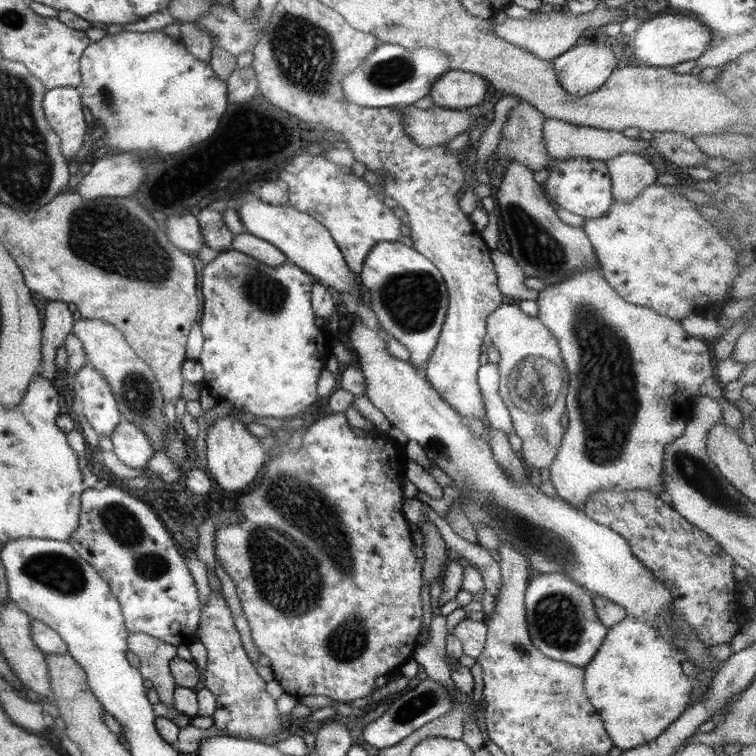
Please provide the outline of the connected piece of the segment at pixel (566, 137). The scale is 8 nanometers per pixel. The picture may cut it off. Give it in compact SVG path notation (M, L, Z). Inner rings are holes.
M547 118L543 121L542 134L545 152L551 156L553 161L583 157L605 162L607 159L617 157L618 154L631 151L637 153L648 147L647 141L627 138L622 132L577 126L553 118Z

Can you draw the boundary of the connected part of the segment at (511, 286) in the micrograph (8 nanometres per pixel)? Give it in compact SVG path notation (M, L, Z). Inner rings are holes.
M491 250L489 257L494 265L496 286L501 295L520 301L538 298L540 293L537 290L530 290L523 284L525 278L523 272L511 256Z

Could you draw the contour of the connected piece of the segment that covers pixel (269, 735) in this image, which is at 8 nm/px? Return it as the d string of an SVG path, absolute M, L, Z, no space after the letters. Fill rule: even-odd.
M211 591L200 610L196 636L206 649L206 666L205 671L200 673L200 687L205 687L215 698L213 726L229 737L253 741L255 737L261 737L261 743L276 743L285 736L284 727L279 725L283 715L277 712L275 699L265 691L266 682L257 675L253 664L245 655L223 595Z

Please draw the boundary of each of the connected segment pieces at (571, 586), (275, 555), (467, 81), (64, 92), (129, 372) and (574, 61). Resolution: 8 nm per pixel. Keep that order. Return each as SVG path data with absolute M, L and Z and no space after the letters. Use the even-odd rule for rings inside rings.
M537 574L526 586L523 606L531 643L554 661L587 666L608 631L595 614L592 596L565 574Z
M332 413L316 421L308 421L304 430L299 449L291 450L286 443L277 455L269 458L257 487L236 498L235 508L241 515L239 523L235 523L235 526L221 526L221 528L218 528L220 524L215 525L213 552L215 560L220 562L236 588L242 612L250 628L251 640L258 652L269 659L273 678L283 688L283 692L295 698L319 695L339 702L356 704L363 701L367 694L376 688L375 678L387 677L387 674L391 674L395 668L399 669L403 662L411 658L413 648L417 645L417 636L419 636L421 615L423 614L419 596L422 581L421 563L411 552L413 546L410 536L412 525L403 518L401 510L401 505L403 505L402 489L407 486L403 477L404 463L407 459L403 454L404 445L397 444L395 440L389 440L388 431L384 429L382 436L369 434L369 436L361 438L353 433L353 428L345 420L343 413ZM231 530L235 530L235 536L241 536L237 530L245 532L249 542L233 542ZM267 536L271 540L275 540L275 544L267 544Z
M449 70L433 80L426 96L435 107L467 110L469 107L479 107L487 87L486 80L477 74Z
M73 86L46 90L42 109L51 130L59 137L59 150L66 160L72 159L85 138L85 120L79 92Z
M76 317L70 332L81 342L85 361L101 373L107 382L120 418L135 423L151 441L153 453L163 451L171 459L173 466L179 468L181 462L187 459L185 444L177 437L175 428L171 428L169 432L165 428L165 418L161 412L164 401L152 370L130 349L123 335L105 322Z
M599 44L573 46L550 63L559 85L571 96L583 97L597 90L620 63L611 49Z

